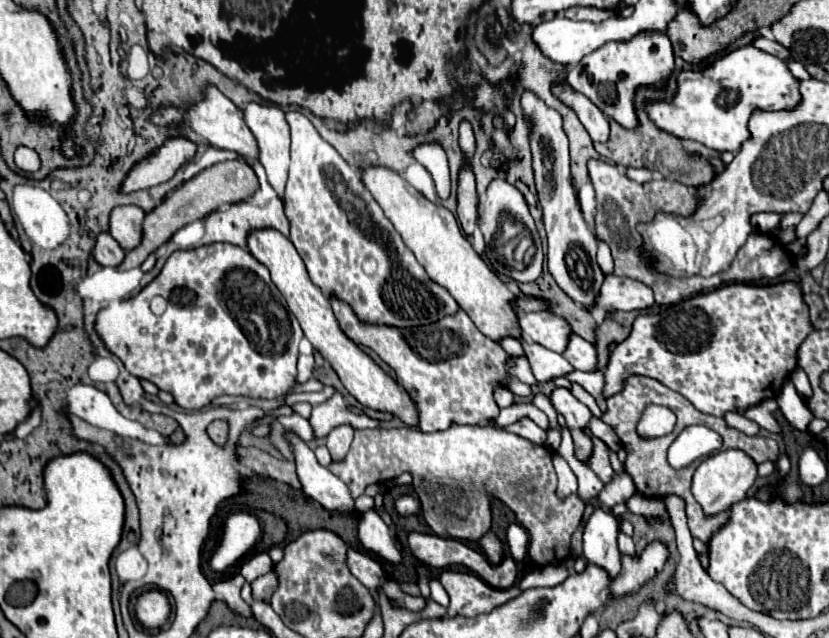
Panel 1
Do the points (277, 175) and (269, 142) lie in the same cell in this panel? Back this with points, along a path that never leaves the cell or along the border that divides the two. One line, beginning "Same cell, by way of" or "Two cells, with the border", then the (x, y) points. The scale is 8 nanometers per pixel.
Same cell, by way of (275, 159)

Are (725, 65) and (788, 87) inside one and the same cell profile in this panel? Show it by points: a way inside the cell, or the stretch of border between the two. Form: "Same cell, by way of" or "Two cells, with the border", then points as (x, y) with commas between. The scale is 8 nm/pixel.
Same cell, by way of (756, 78)

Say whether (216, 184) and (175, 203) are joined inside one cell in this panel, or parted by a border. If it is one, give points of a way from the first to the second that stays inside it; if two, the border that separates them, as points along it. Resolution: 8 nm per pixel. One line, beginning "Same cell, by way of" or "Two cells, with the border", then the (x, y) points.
Same cell, by way of (196, 189)

